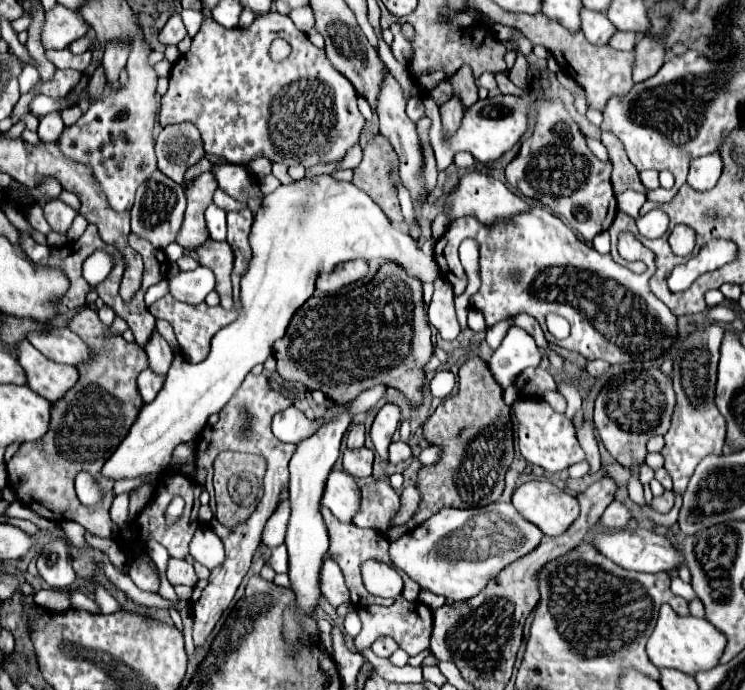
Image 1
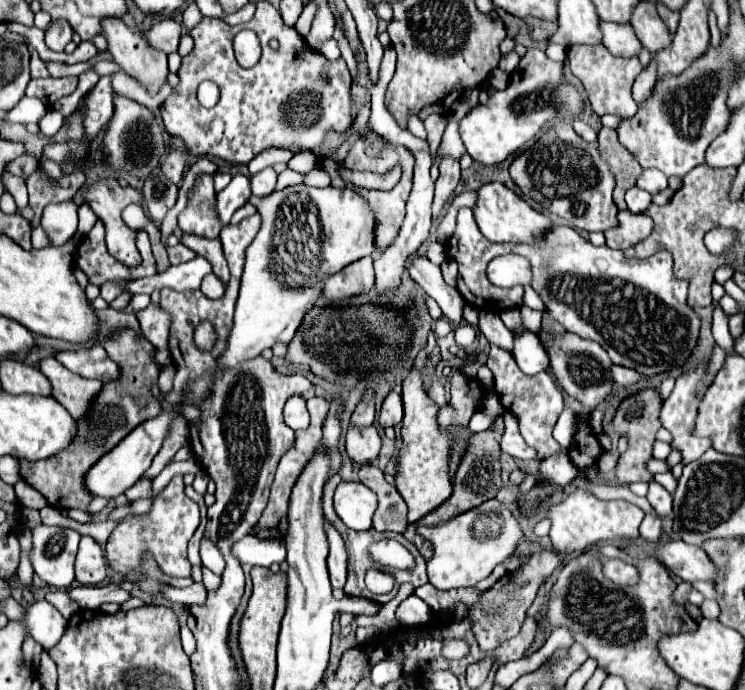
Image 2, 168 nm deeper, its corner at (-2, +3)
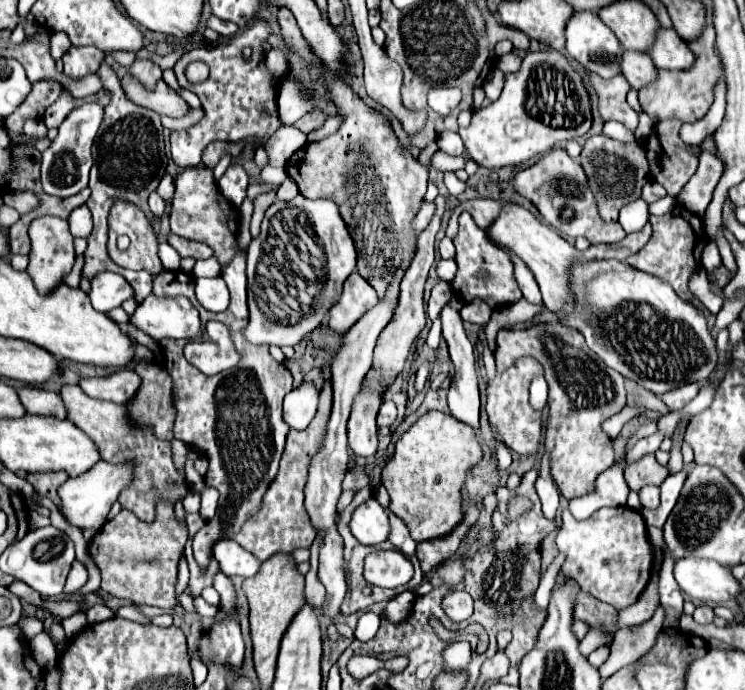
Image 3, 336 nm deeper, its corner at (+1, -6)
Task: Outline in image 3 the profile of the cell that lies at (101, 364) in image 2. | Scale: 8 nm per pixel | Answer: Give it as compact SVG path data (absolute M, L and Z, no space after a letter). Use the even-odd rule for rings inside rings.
M120 369L108 377L86 377L80 381L80 387L94 399L126 405L138 393L140 377L130 369Z

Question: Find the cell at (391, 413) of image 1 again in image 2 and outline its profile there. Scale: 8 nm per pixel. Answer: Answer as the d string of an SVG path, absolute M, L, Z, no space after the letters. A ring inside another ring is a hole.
M389 392L379 412L379 426L381 428L397 426L401 424L401 420L403 420L403 400L397 392Z

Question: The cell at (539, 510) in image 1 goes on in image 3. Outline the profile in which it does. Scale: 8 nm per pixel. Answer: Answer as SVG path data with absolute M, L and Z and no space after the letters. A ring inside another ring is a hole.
M604 507L586 521L578 521L566 509L562 527L556 535L558 551L566 553L562 573L574 579L582 591L598 601L624 609L638 601L652 575L652 545L646 535L646 523L640 511L630 507Z

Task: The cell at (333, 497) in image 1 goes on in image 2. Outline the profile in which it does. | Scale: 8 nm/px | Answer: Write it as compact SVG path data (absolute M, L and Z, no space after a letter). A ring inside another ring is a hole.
M341 480L335 490L335 512L351 530L369 530L377 496L361 482Z

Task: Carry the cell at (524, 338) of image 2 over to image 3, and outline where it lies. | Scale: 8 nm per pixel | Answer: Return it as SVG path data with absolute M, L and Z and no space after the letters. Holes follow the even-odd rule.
M536 377L530 385L530 405L536 409L536 411L542 411L546 407L546 401L548 401L548 385L546 385L546 379L544 377Z

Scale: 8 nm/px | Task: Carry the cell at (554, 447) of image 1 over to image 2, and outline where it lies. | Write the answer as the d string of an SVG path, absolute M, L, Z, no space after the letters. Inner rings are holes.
M505 412L503 418L505 418L505 434L501 440L501 450L511 454L513 458L519 458L519 460L539 460L537 452L533 448L527 448L525 440L521 438L519 422L515 420L515 414Z

